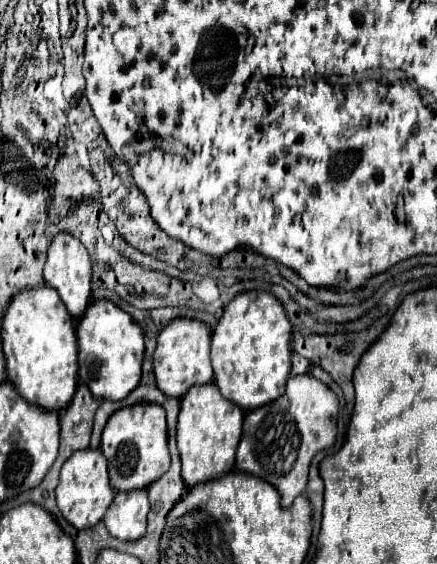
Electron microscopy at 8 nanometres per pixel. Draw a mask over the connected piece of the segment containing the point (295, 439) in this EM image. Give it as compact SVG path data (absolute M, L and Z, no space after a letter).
M292 375L282 397L246 413L242 439L236 451L236 467L276 485L282 503L290 505L294 497L306 489L312 457L320 449L334 445L336 417L338 399L322 381L310 375Z

